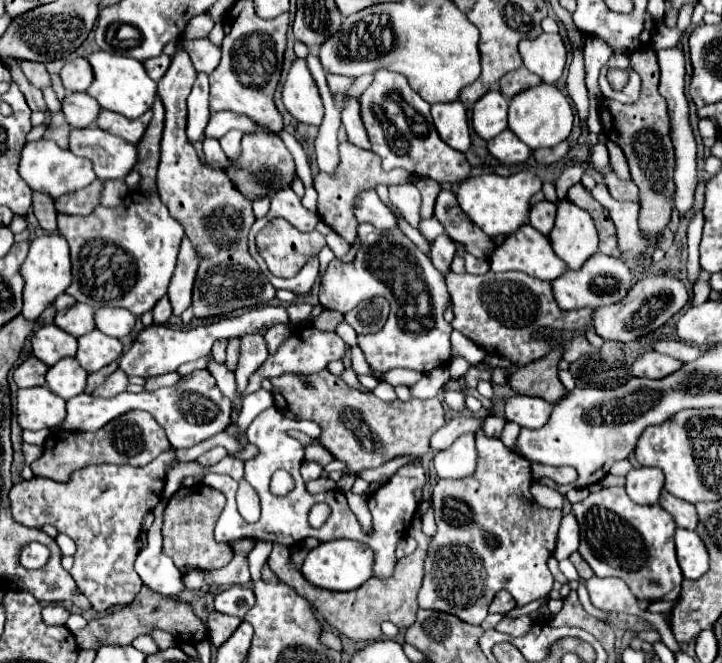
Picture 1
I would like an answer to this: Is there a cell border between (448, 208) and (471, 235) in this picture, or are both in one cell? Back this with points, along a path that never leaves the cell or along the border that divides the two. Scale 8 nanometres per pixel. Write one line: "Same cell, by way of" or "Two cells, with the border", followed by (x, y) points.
Same cell, by way of (460, 225)

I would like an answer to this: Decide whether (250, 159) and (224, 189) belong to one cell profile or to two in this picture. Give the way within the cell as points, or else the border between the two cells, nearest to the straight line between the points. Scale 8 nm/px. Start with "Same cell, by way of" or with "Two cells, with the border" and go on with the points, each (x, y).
Two cells, with the border (227, 172), (233, 185), (252, 202)

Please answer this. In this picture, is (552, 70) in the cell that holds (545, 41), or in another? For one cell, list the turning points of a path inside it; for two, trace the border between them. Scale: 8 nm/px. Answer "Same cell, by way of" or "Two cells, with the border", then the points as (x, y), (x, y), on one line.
Same cell, by way of (544, 56)

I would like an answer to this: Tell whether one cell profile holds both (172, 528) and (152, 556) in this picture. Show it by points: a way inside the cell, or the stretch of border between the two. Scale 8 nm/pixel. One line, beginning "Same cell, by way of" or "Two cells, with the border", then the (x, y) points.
Two cells, with the border (169, 500), (167, 506), (165, 507), (164, 523), (162, 530), (163, 553), (171, 557), (171, 559), (173, 559), (175, 565), (179, 569)

